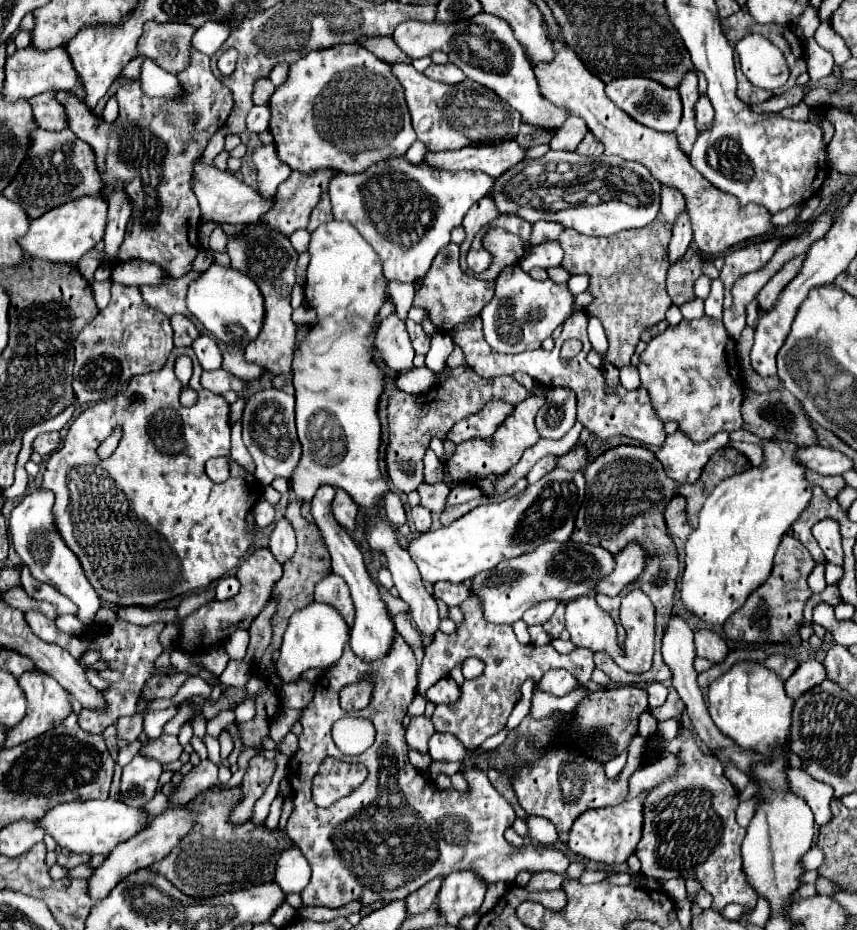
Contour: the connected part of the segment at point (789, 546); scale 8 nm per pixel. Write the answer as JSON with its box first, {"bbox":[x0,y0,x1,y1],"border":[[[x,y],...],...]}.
{"bbox":[724,534,814,642],"border":[[[786,534],[778,546],[774,568],[768,576],[768,580],[758,586],[756,592],[748,596],[744,606],[724,622],[724,632],[730,640],[742,640],[742,642],[780,642],[780,640],[792,640],[798,642],[798,628],[802,620],[802,610],[806,600],[812,596],[806,584],[806,576],[814,568],[814,560],[808,554],[808,550],[790,534]]]}

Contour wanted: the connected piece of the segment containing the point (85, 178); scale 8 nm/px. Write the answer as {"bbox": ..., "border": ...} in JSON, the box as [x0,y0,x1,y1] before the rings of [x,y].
{"bbox":[4,128,102,220],"border":[[[38,128],[32,132],[32,148],[28,150],[28,156],[22,162],[16,178],[8,184],[8,190],[4,190],[4,196],[12,202],[18,202],[34,220],[40,218],[44,212],[74,198],[100,194],[102,188],[102,172],[96,166],[94,150],[88,142],[80,140],[70,128],[64,128],[60,132],[48,132]]]}

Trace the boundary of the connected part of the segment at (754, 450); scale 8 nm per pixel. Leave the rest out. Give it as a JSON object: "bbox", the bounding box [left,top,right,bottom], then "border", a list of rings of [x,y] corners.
{"bbox":[727,441,763,466],"border":[[[731,441],[728,442],[727,446],[734,447],[743,452],[749,459],[752,466],[760,466],[762,463],[763,454],[761,446],[746,442],[732,443]]]}

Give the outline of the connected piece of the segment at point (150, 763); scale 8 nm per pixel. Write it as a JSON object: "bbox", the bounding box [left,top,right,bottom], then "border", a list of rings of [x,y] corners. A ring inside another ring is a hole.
{"bbox":[120,754,162,806],"border":[[[136,754],[128,766],[124,766],[120,790],[124,794],[124,802],[128,806],[144,806],[148,800],[152,800],[158,778],[162,774],[162,764],[158,764],[154,758],[144,758],[142,754]],[[132,788],[138,792],[132,794]]]}

